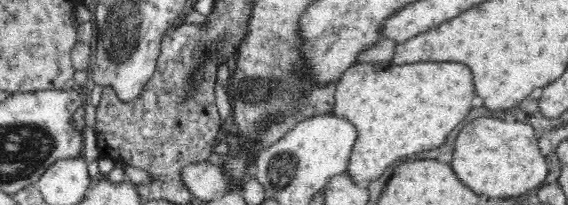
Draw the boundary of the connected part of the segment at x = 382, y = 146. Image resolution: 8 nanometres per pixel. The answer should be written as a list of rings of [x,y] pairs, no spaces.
[[[386,61],[374,64],[355,63],[347,68],[336,83],[334,96],[332,114],[350,121],[357,130],[357,139],[346,173],[353,183],[367,188],[370,181],[380,178],[385,169],[395,161],[417,158],[425,151],[438,149],[469,113],[475,90],[471,71],[464,63],[413,62],[409,65],[397,65]]]

